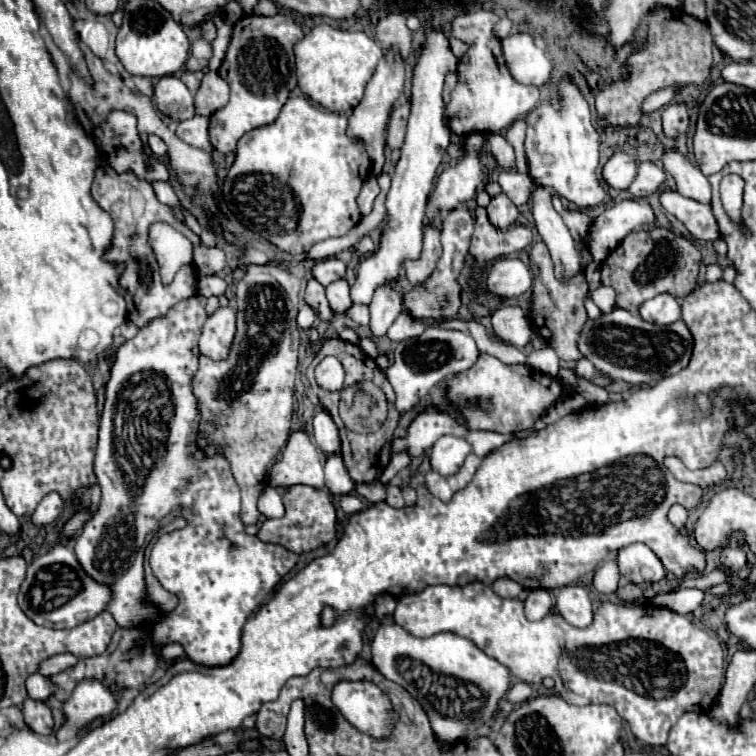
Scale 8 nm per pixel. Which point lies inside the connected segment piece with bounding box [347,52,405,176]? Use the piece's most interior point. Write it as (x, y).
(367, 124)

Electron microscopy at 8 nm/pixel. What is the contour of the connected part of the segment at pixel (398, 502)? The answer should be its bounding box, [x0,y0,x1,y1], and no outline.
[385,486,405,508]

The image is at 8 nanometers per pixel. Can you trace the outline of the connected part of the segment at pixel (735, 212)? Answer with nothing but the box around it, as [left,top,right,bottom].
[721,176,743,220]

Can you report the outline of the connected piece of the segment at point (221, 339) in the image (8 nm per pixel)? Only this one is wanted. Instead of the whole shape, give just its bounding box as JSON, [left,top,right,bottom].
[199,306,235,360]

